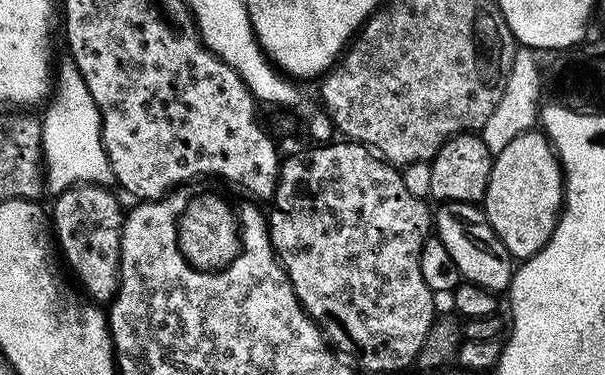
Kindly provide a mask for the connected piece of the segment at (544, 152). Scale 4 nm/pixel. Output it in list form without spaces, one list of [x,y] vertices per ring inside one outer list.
[[[539,130],[523,131],[510,137],[503,149],[496,151],[481,207],[489,226],[505,242],[505,250],[516,261],[528,260],[549,242],[559,214],[563,210],[563,165],[554,147]]]

